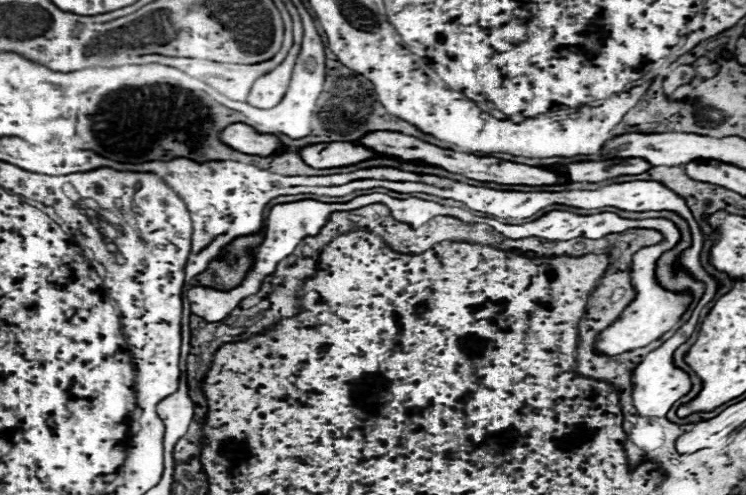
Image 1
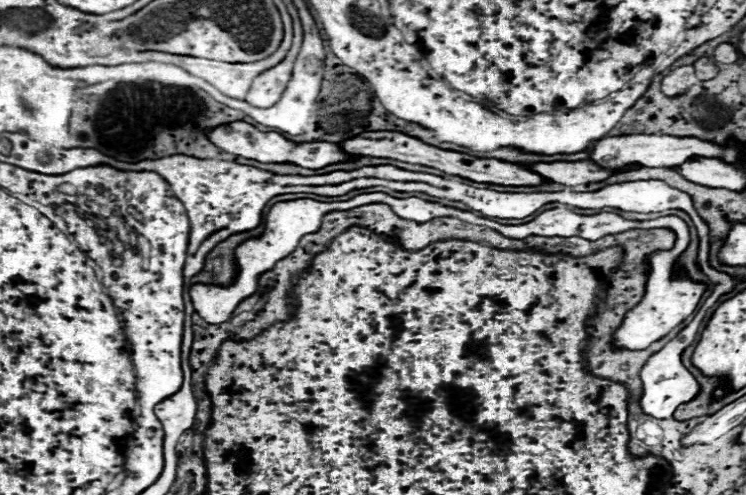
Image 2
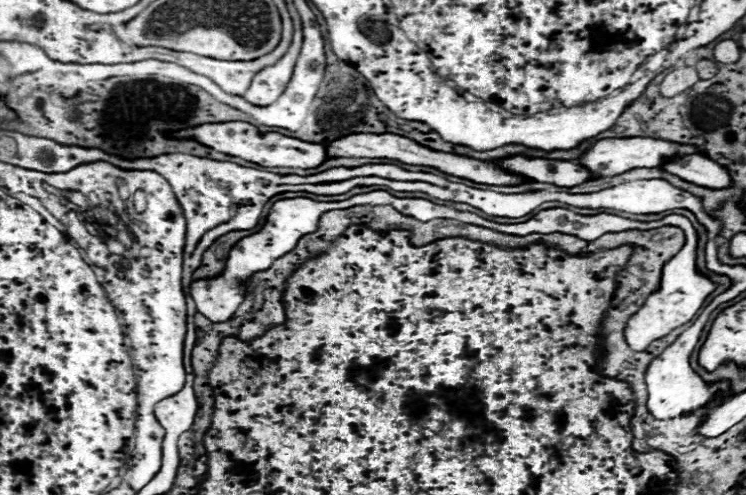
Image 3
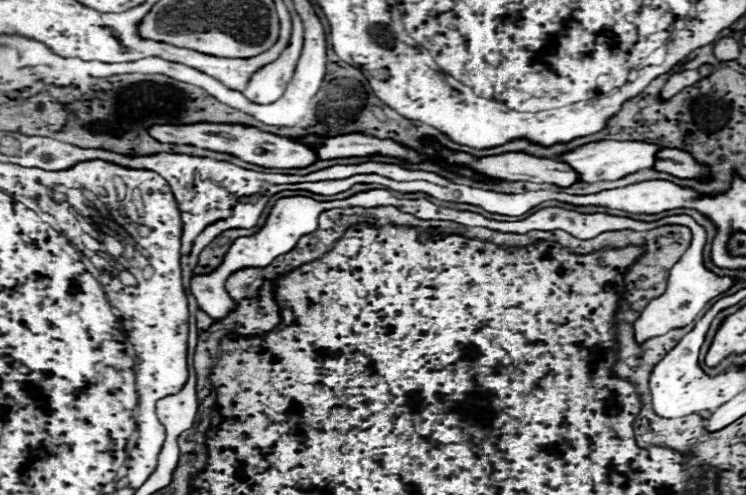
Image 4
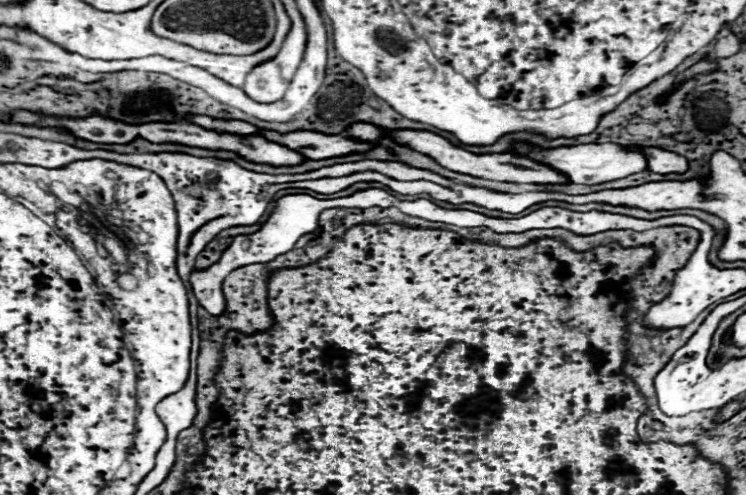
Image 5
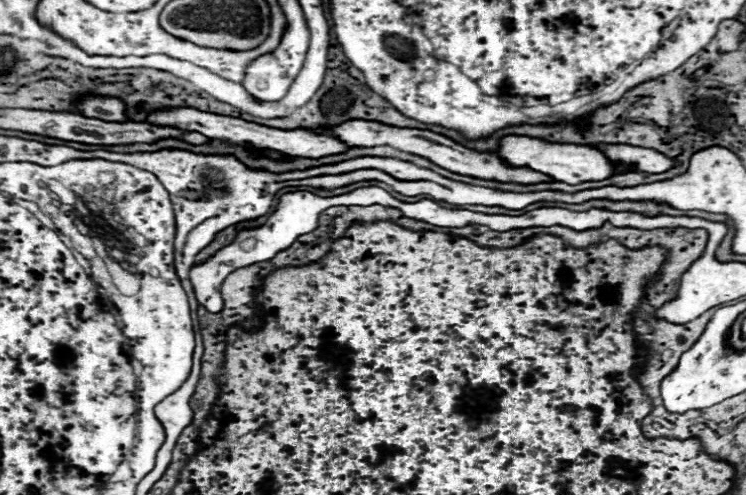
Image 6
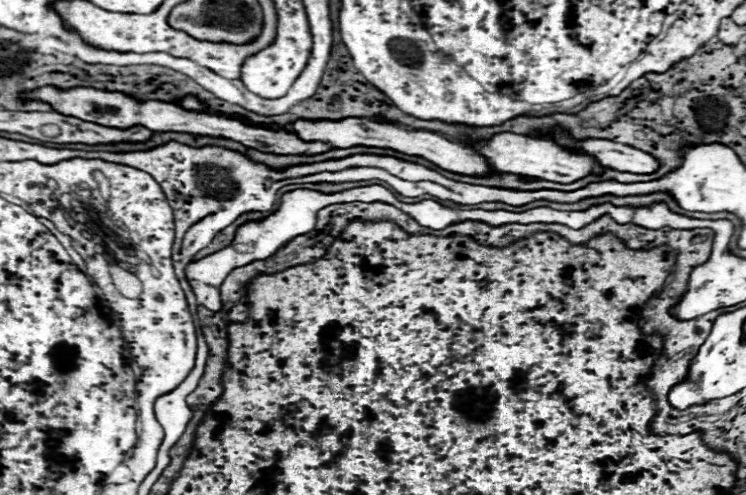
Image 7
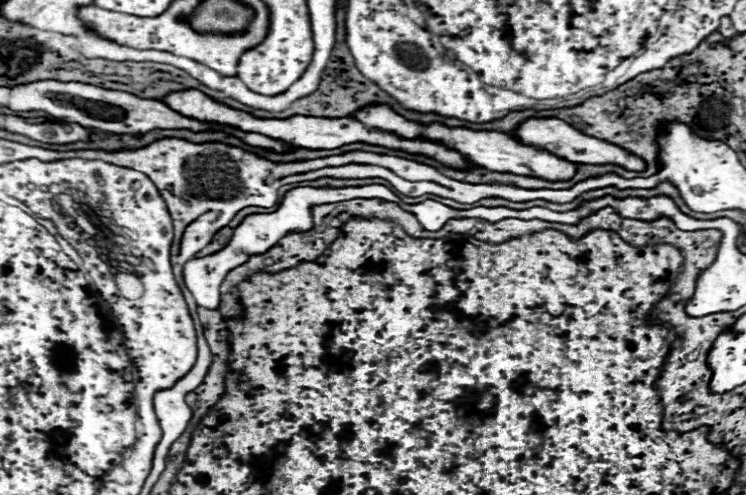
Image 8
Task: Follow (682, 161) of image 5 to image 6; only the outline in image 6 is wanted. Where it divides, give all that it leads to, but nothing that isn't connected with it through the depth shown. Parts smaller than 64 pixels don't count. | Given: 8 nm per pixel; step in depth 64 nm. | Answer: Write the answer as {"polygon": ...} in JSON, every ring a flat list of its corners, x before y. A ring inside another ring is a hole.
{"polygon":[[596,144,602,148,602,152,612,160,622,160,624,164,634,164,634,172,648,172,648,174,662,174,670,170,676,162,668,156,662,156,660,152,654,152,650,148,634,148,626,144]]}

